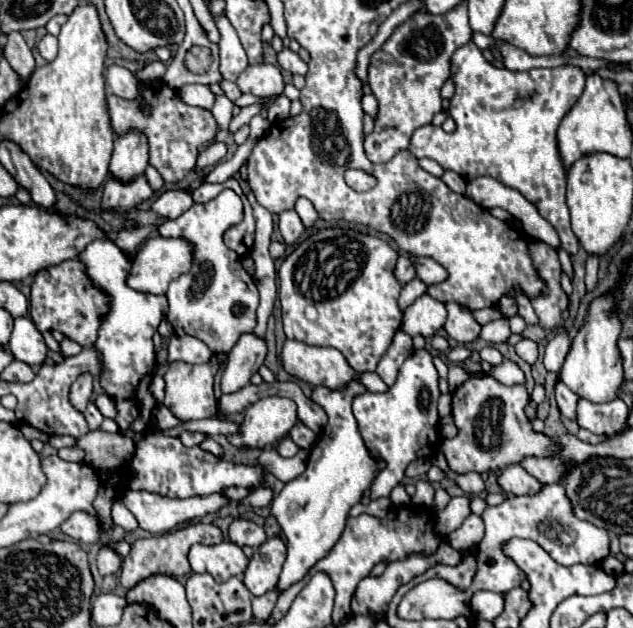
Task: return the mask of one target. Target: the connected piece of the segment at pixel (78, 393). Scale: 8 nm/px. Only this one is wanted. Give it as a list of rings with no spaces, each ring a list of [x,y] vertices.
[[[85,372],[85,374],[81,374],[81,376],[73,382],[73,386],[71,386],[71,394],[69,394],[71,404],[73,404],[77,410],[81,410],[81,412],[85,410],[89,398],[91,398],[91,382],[93,382],[93,376],[91,376],[89,372]]]

